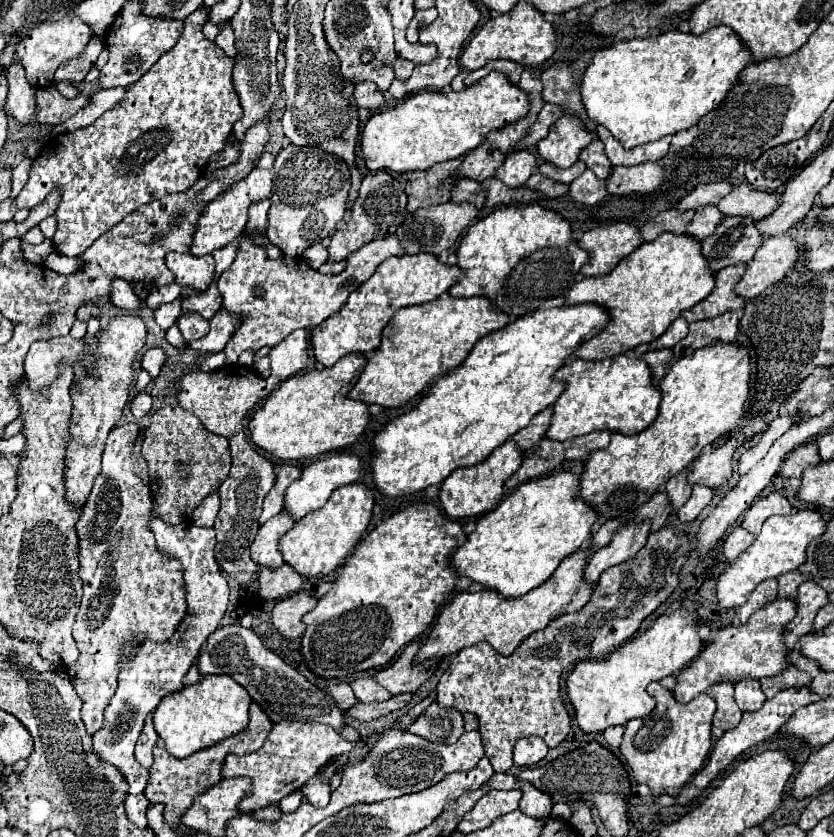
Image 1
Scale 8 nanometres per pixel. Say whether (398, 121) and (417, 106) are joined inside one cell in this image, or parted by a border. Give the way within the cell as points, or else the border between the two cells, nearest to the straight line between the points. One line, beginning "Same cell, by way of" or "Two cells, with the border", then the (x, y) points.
Same cell, by way of (409, 113)

